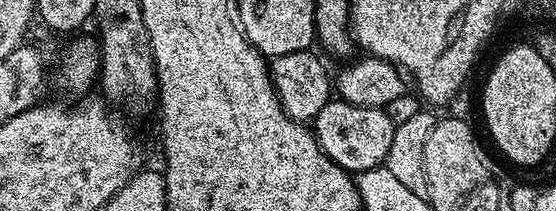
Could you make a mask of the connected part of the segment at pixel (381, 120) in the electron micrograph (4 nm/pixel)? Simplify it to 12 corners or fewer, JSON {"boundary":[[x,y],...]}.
{"boundary":[[330,99],[316,142],[353,175],[381,168],[397,126],[388,109]]}

